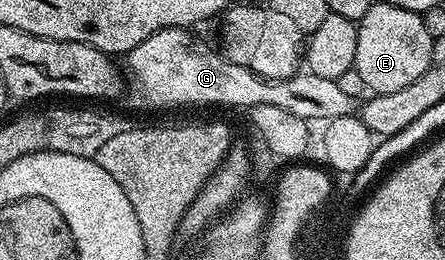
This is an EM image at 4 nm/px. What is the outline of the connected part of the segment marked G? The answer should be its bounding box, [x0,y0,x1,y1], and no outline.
[126,29,356,123]

